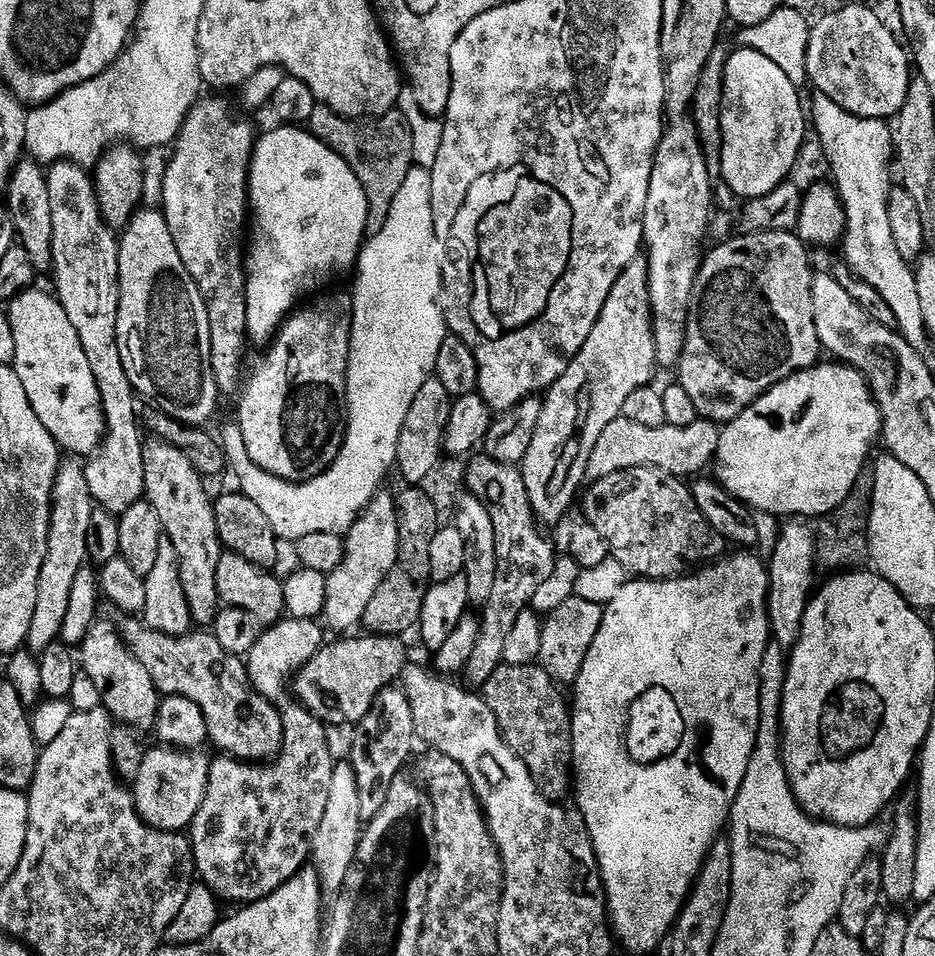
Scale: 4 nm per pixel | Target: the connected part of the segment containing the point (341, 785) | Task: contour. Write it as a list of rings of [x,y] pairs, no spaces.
[[[337,763],[332,772],[330,782],[330,798],[326,798],[326,814],[322,814],[322,826],[318,826],[318,834],[312,840],[310,853],[316,877],[320,880],[323,895],[335,898],[346,882],[346,874],[356,860],[356,851],[362,835],[362,813],[360,811],[360,791],[358,778],[351,763]]]

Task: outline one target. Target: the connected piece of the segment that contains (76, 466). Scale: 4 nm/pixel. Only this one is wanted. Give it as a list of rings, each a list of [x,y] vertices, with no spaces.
[[[76,458],[65,459],[56,475],[56,489],[52,491],[50,538],[46,558],[38,574],[38,606],[34,606],[34,622],[30,622],[28,635],[27,647],[33,648],[36,654],[41,654],[52,643],[59,641],[62,634],[74,578],[88,560],[87,535],[93,509],[94,501],[90,486],[86,486],[84,464]]]

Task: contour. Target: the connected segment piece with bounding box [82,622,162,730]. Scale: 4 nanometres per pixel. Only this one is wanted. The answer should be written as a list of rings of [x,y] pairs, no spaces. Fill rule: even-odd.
[[[102,622],[94,623],[83,642],[82,651],[82,671],[94,681],[94,686],[98,686],[108,715],[121,724],[131,724],[141,730],[151,729],[156,723],[156,712],[160,709],[162,697],[156,691],[150,674],[146,674],[146,666],[138,662],[136,653],[125,644],[119,631],[113,625],[111,628]]]

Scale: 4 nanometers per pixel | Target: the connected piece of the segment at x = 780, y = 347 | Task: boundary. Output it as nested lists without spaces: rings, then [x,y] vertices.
[[[795,231],[736,234],[715,246],[709,256],[707,253],[703,257],[696,273],[688,337],[678,365],[678,385],[689,394],[703,419],[727,422],[738,418],[759,396],[795,372],[815,368],[822,349],[812,313],[814,269],[808,265],[809,249]]]

